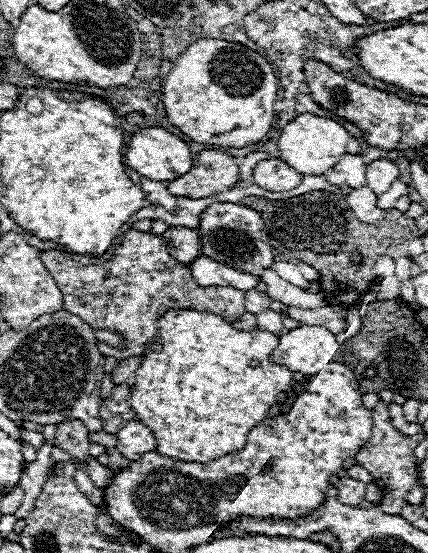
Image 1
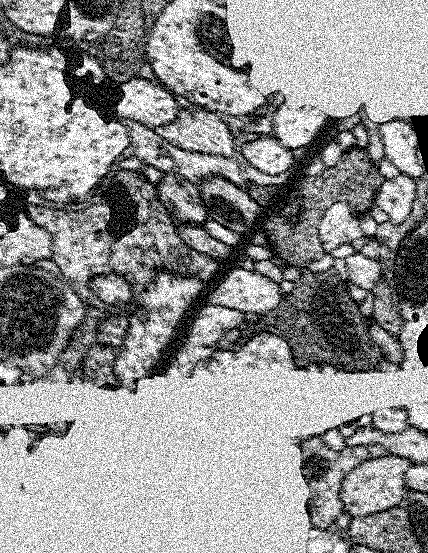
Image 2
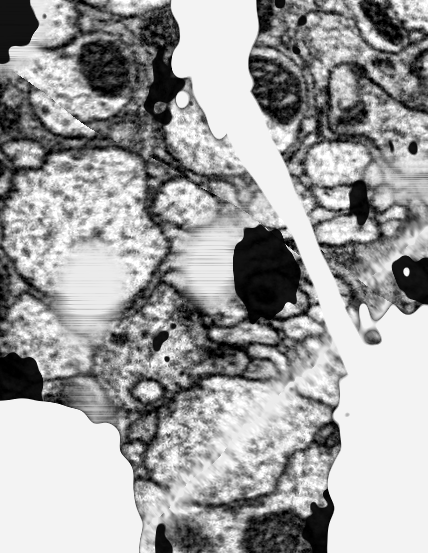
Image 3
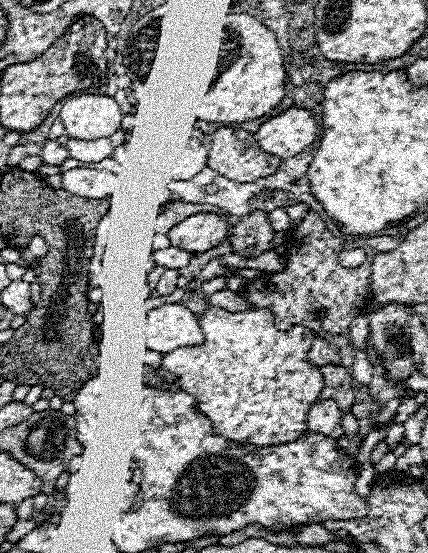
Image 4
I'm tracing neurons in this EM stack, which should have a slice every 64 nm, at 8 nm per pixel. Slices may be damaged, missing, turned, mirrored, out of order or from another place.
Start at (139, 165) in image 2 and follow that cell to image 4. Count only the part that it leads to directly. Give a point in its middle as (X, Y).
(295, 214)

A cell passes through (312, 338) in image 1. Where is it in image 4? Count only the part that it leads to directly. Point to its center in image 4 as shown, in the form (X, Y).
(171, 327)

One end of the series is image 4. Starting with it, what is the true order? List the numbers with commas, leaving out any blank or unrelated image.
4, 3, 2, 1

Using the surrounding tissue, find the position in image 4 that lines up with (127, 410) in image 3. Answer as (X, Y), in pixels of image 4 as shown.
(339, 330)

